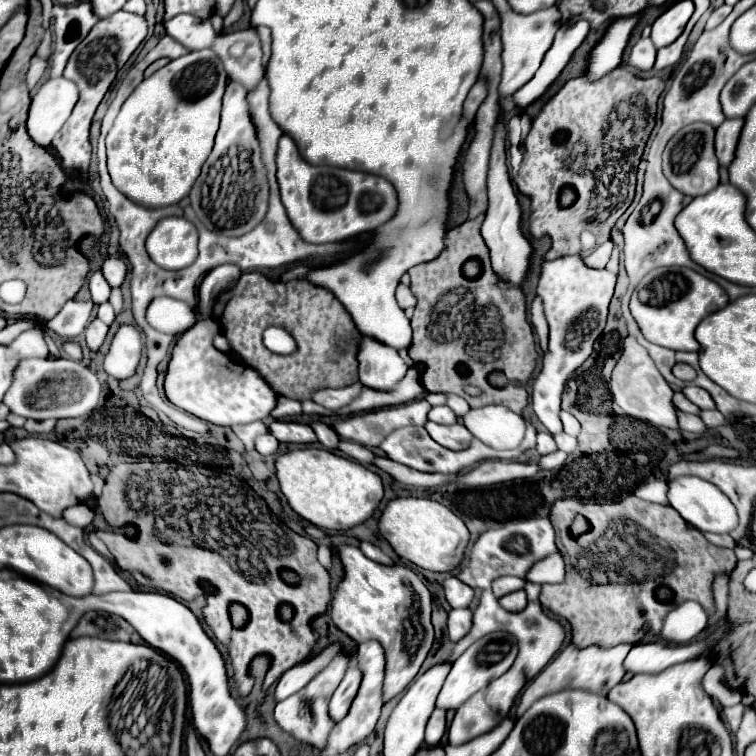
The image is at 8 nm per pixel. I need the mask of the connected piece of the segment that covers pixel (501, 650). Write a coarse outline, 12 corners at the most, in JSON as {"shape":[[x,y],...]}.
{"shape":[[493,632],[455,662],[437,708],[457,710],[505,674],[517,640]]}

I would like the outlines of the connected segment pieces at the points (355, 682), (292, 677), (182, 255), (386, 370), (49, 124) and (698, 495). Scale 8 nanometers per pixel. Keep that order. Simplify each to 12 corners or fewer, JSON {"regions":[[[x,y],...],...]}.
{"regions":[[[357,642],[343,682],[329,702],[331,718],[341,720],[359,692],[363,672]],[[341,642],[293,666],[275,688],[275,702],[289,698],[331,660]],[[161,220],[147,238],[151,260],[167,270],[197,258],[197,228]],[[373,338],[359,348],[359,380],[393,390],[409,366],[397,350]],[[67,78],[47,80],[33,96],[29,136],[47,148],[79,92]],[[695,476],[669,482],[669,504],[701,532],[731,532],[735,506]]]}

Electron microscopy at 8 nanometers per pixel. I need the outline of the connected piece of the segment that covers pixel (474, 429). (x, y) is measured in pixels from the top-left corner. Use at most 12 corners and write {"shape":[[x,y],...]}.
{"shape":[[507,406],[469,410],[461,422],[495,450],[517,448],[525,420]]}

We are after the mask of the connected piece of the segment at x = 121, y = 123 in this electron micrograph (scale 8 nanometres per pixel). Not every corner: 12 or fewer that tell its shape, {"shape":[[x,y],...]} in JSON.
{"shape":[[211,50],[145,78],[107,134],[113,186],[181,202],[213,150]]}

